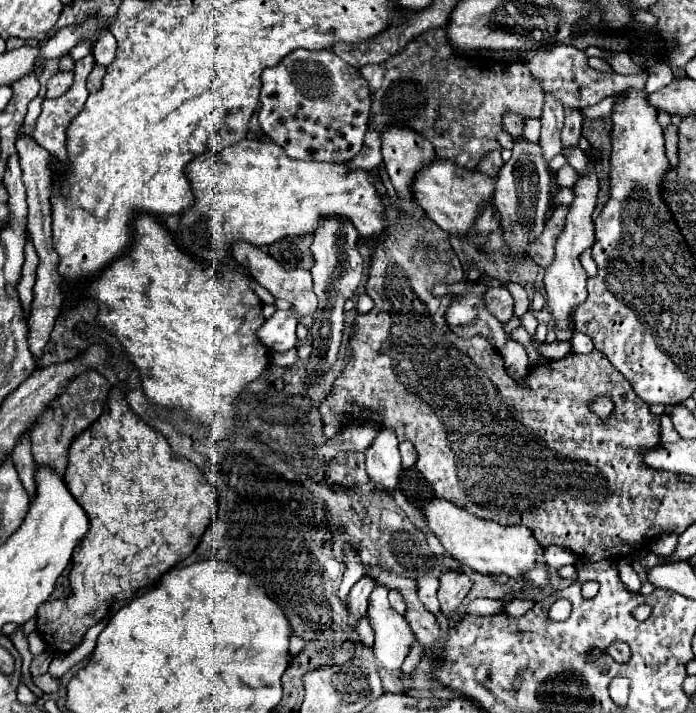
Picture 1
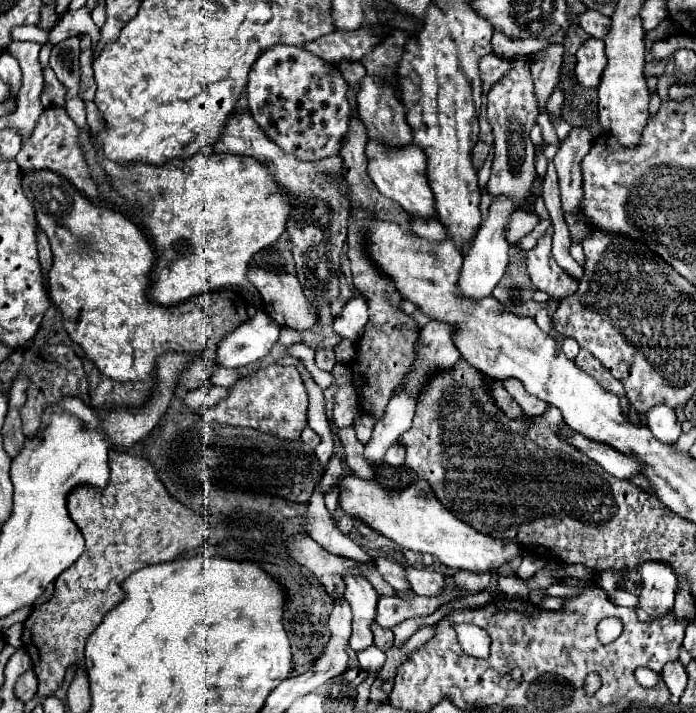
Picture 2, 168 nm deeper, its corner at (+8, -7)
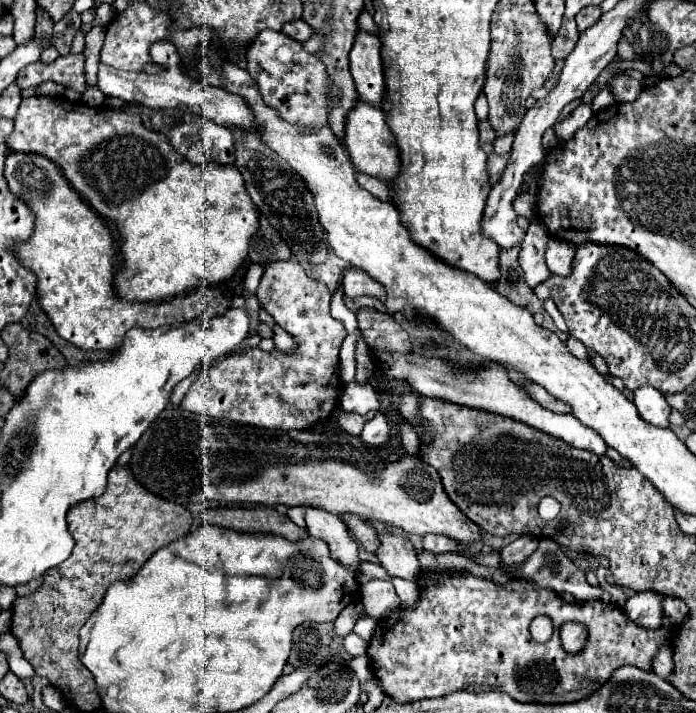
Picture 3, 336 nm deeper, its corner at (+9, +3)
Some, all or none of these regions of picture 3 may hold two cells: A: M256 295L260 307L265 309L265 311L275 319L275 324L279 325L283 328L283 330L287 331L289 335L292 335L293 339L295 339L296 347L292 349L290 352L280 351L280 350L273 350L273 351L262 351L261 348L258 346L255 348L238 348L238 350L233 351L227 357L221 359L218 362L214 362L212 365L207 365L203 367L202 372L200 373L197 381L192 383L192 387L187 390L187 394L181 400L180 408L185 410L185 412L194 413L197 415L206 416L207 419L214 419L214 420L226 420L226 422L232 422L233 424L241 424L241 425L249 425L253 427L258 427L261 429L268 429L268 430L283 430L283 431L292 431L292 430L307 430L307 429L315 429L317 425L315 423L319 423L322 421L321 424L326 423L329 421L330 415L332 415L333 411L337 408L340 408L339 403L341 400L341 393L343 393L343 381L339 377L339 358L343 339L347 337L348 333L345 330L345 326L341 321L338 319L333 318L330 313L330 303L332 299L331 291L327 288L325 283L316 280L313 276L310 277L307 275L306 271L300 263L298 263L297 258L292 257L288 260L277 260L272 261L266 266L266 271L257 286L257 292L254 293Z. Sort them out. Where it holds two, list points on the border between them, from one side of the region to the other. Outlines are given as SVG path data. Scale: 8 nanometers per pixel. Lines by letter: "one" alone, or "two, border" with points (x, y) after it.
A: one

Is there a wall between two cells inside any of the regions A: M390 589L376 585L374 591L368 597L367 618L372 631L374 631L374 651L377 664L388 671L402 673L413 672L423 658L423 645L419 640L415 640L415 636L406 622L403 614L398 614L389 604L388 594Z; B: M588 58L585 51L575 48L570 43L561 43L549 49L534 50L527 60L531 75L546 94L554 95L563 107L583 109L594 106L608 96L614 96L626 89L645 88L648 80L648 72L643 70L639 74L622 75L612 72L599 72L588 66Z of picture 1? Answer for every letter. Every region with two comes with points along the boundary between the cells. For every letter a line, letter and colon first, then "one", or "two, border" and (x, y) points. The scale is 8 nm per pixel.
A: two, border (415, 640), (409, 646), (407, 655), (400, 666), (401, 670)
B: one

